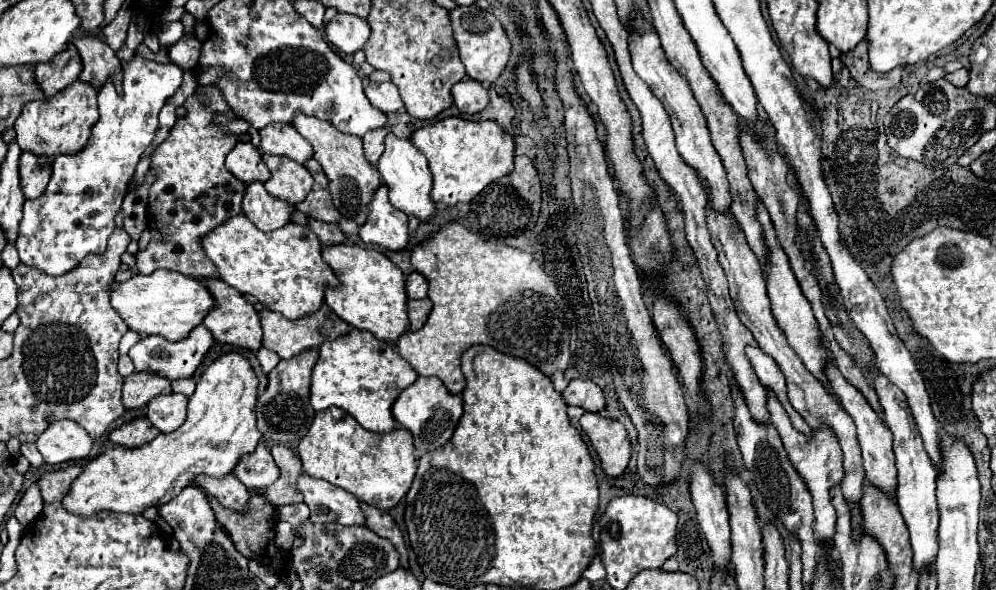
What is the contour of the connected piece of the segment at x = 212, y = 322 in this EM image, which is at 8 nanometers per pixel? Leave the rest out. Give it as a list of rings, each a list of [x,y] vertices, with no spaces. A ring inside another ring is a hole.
[[[203,279],[203,283],[209,287],[209,291],[213,293],[215,301],[217,301],[217,309],[213,309],[203,321],[209,327],[209,331],[213,333],[213,337],[217,337],[219,343],[227,343],[231,347],[241,347],[241,349],[251,349],[251,351],[257,353],[259,347],[261,347],[261,339],[263,339],[261,321],[259,321],[257,311],[243,299],[241,293],[237,293],[225,281],[221,281],[221,279]]]

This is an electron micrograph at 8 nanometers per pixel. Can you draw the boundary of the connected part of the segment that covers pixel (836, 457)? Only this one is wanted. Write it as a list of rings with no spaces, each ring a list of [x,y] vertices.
[[[767,389],[767,409],[769,409],[769,417],[771,423],[775,425],[775,429],[779,431],[783,445],[789,453],[789,459],[793,463],[793,467],[797,469],[797,473],[803,477],[807,489],[811,491],[813,497],[813,509],[815,509],[815,537],[821,543],[831,543],[833,533],[835,533],[835,507],[831,505],[831,487],[843,481],[843,455],[841,455],[841,447],[837,443],[837,437],[833,435],[833,431],[829,431],[827,427],[821,427],[821,431],[811,431],[811,437],[807,437],[805,433],[797,431],[791,425],[791,419],[787,415],[787,411],[783,409],[783,405],[777,401],[777,397],[773,395],[771,389]]]

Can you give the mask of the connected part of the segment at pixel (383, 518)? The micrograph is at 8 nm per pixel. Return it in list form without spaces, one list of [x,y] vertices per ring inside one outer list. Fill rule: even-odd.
[[[361,503],[361,507],[363,507],[363,513],[365,513],[365,517],[367,517],[367,527],[369,527],[371,531],[375,531],[377,535],[389,539],[389,541],[395,545],[395,549],[399,551],[399,555],[401,555],[401,557],[399,557],[401,565],[403,565],[405,569],[409,569],[409,563],[407,563],[407,547],[405,547],[403,535],[401,535],[401,531],[399,531],[397,523],[393,521],[393,517],[391,517],[389,513],[385,513],[385,511],[377,509],[377,507],[365,505],[365,503]]]

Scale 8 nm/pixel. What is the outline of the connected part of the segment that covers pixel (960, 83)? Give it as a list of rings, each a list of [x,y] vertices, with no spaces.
[[[963,67],[963,69],[955,71],[955,73],[949,73],[945,79],[947,79],[947,81],[951,81],[953,85],[957,85],[957,87],[965,87],[965,85],[967,85],[967,81],[969,81],[967,77],[969,77],[969,69],[965,69],[965,67]]]

